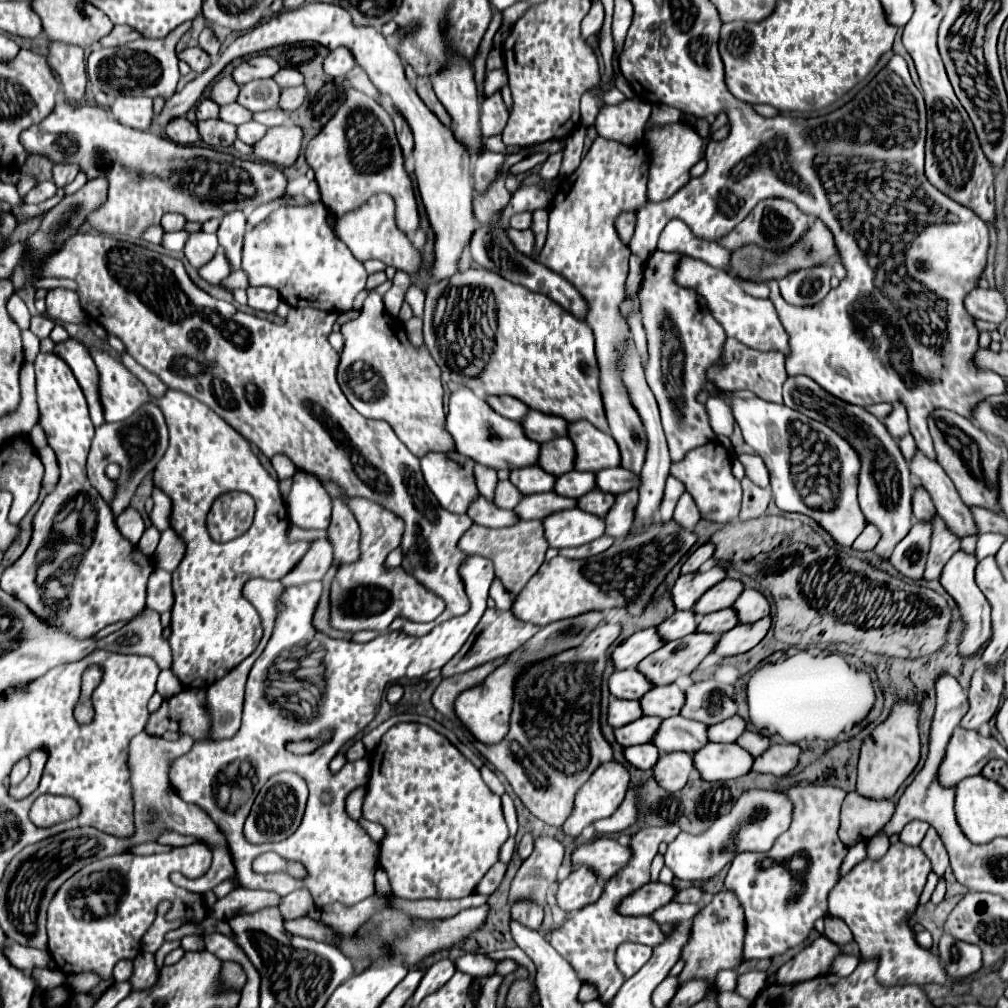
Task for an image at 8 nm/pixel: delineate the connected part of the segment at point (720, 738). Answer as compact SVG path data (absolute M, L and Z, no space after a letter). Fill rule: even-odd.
M740 716L726 718L714 726L708 726L710 742L736 742L736 738L746 730L746 722Z

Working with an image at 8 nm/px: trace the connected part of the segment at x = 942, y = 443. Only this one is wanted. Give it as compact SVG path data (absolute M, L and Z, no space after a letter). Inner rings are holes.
M942 412L936 418L930 418L930 434L934 438L934 448L938 454L940 466L952 478L962 500L968 506L978 506L986 510L998 510L998 490L994 490L994 478L998 478L998 466L1002 466L1002 448L994 438L986 438L970 420L954 414Z

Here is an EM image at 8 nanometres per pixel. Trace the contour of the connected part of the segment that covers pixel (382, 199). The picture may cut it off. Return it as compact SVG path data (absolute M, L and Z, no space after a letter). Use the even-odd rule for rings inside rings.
M376 194L366 204L350 210L346 216L334 218L332 232L352 250L360 262L378 258L388 266L394 266L396 262L400 268L400 260L406 260L406 244L410 244L410 240L394 224L394 200L388 194Z

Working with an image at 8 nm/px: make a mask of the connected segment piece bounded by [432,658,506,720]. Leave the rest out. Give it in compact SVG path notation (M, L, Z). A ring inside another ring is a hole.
M498 658L498 660L494 660L494 662L488 662L488 664L484 664L484 666L478 666L478 668L474 668L474 670L468 670L468 672L464 672L464 674L456 674L456 676L452 676L452 678L444 678L444 680L440 682L440 686L436 688L434 696L432 696L432 704L436 706L436 710L442 712L444 716L456 720L456 714L454 714L454 710L452 710L454 698L456 698L462 690L480 684L480 682L482 682L494 668L498 668L504 660L506 660L506 658Z

